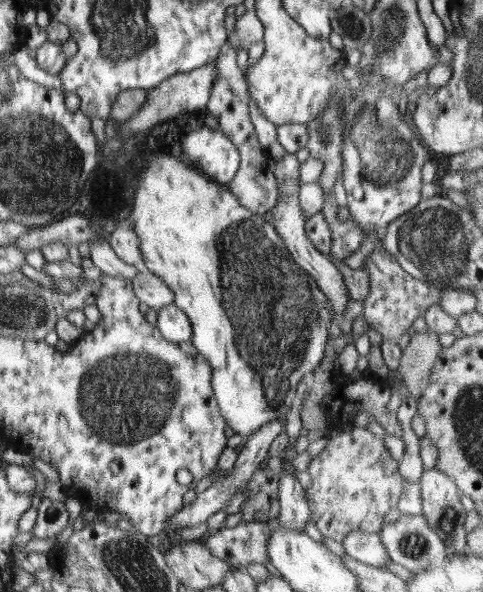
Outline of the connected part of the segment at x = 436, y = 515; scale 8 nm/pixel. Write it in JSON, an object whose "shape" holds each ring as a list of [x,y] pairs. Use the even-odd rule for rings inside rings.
{"shape":[[[434,467],[432,469],[423,470],[421,478],[421,498],[422,498],[422,514],[426,516],[427,522],[434,531],[438,532],[438,537],[446,543],[446,547],[452,553],[462,554],[467,545],[467,532],[464,528],[464,520],[467,511],[460,502],[460,491],[453,479],[446,475],[443,471]]]}

